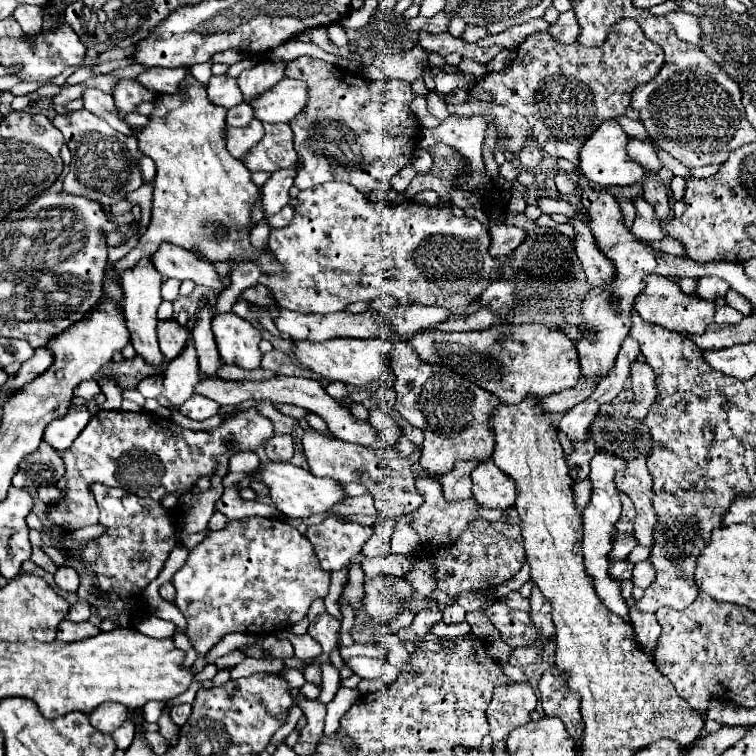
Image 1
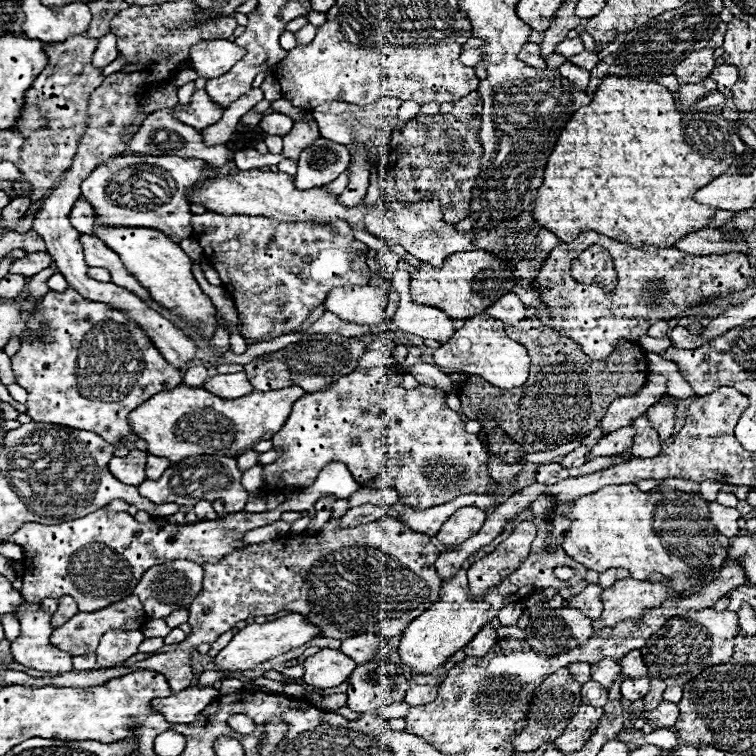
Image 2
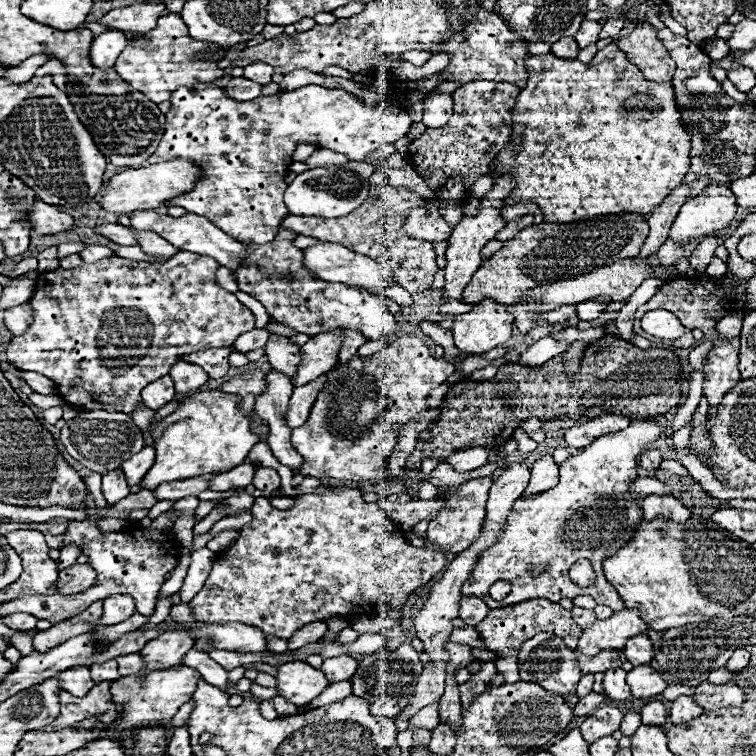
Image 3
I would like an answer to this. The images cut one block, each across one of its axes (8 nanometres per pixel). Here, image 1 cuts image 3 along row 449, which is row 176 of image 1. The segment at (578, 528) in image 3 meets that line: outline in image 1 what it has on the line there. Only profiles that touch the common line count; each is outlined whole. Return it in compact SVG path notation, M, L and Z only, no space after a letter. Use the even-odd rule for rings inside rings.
M608 120L588 138L588 142L580 150L580 172L582 176L604 188L604 186L628 186L646 176L646 170L628 156L628 140L630 136L622 130L622 126L616 120Z

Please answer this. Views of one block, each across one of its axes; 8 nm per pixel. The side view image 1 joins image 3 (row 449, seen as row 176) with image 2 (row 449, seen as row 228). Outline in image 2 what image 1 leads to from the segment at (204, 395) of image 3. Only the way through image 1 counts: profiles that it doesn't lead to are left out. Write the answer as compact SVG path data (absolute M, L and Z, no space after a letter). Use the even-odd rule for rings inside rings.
M176 386L160 392L140 404L128 416L132 432L146 442L146 450L156 456L164 456L170 462L180 462L188 456L210 454L236 458L260 440L272 440L272 434L280 430L292 412L292 402L308 394L298 386L288 386L270 392L252 392L236 400L222 400L204 388Z

